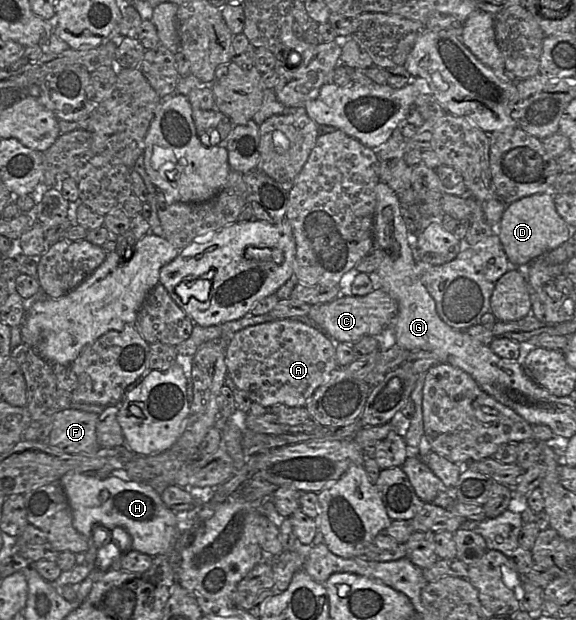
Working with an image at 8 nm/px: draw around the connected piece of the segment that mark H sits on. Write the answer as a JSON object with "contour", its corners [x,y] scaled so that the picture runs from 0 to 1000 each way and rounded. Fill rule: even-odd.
{"contour":[[[135,761],[115,763],[102,781],[116,800],[128,852],[153,873],[160,865],[165,868],[165,848],[181,850],[181,855],[167,856],[167,866],[175,873],[194,863],[198,850],[212,850],[227,866],[227,887],[269,898],[299,884],[307,831],[286,815],[278,795],[257,781],[217,776],[200,768],[172,773]]]}

